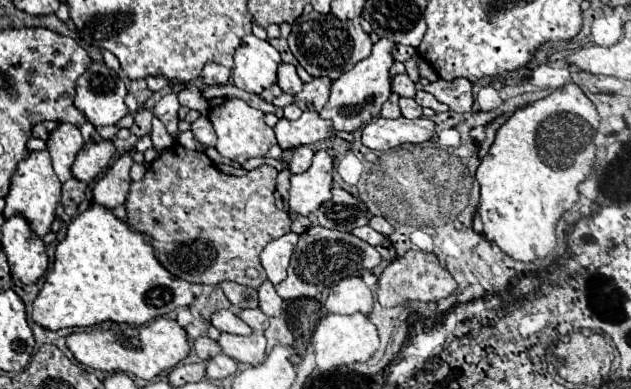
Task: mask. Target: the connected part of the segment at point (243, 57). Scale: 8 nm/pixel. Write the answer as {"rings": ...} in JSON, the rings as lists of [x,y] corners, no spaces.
{"rings":[[[254,34],[242,38],[244,44],[234,54],[232,82],[246,90],[260,94],[276,82],[276,68],[280,66],[280,52],[268,42]]]}

